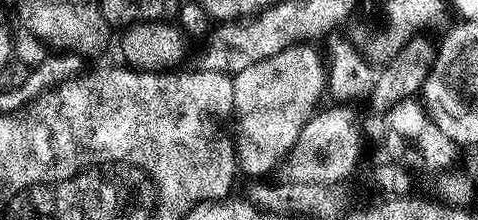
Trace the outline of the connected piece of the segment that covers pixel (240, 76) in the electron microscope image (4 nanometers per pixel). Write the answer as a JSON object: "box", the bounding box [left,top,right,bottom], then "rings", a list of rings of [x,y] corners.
{"box":[233,42,329,177],"rings":[[[306,42],[295,43],[265,57],[265,61],[257,61],[234,72],[233,131],[237,136],[237,167],[242,174],[244,171],[247,175],[255,175],[251,177],[263,177],[270,167],[277,166],[279,162],[282,164],[295,148],[295,142],[301,137],[303,127],[311,120],[312,115],[316,114],[320,106],[319,98],[324,98],[328,90],[329,67],[327,63],[323,64],[318,49],[309,46]]]}

